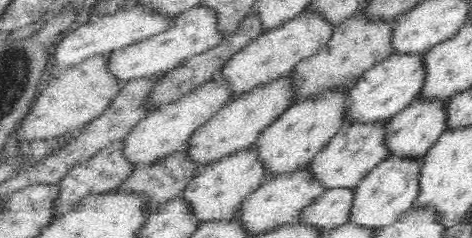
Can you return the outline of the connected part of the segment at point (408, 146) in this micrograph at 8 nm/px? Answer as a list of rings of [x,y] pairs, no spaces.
[[[414,100],[410,105],[385,121],[383,126],[383,143],[388,156],[403,157],[404,160],[422,160],[428,149],[445,131],[445,101]]]

